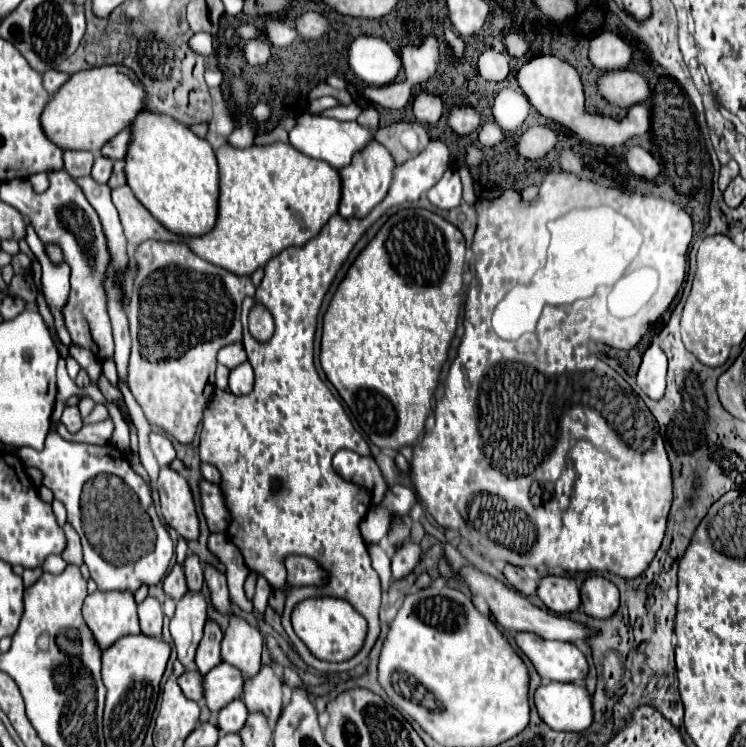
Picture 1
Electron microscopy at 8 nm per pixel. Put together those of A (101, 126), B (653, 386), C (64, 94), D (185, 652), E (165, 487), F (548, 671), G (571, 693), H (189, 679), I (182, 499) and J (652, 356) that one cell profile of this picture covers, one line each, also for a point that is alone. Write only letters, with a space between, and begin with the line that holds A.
A C
B J
D
E I
F
G
H

